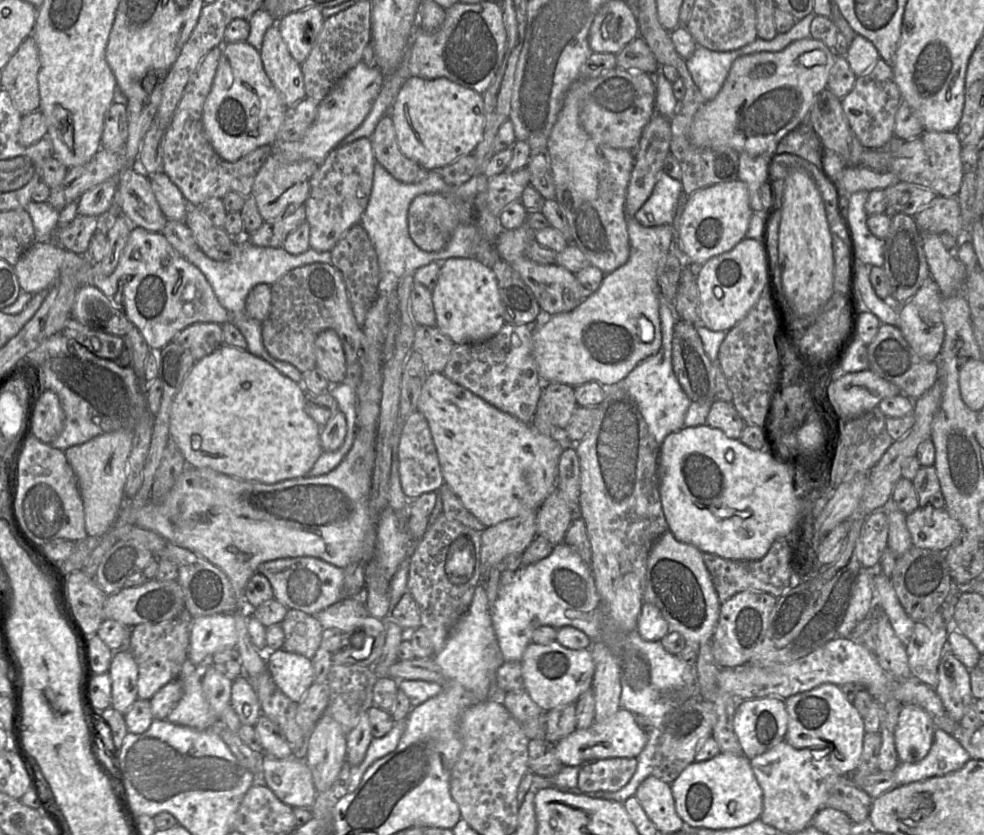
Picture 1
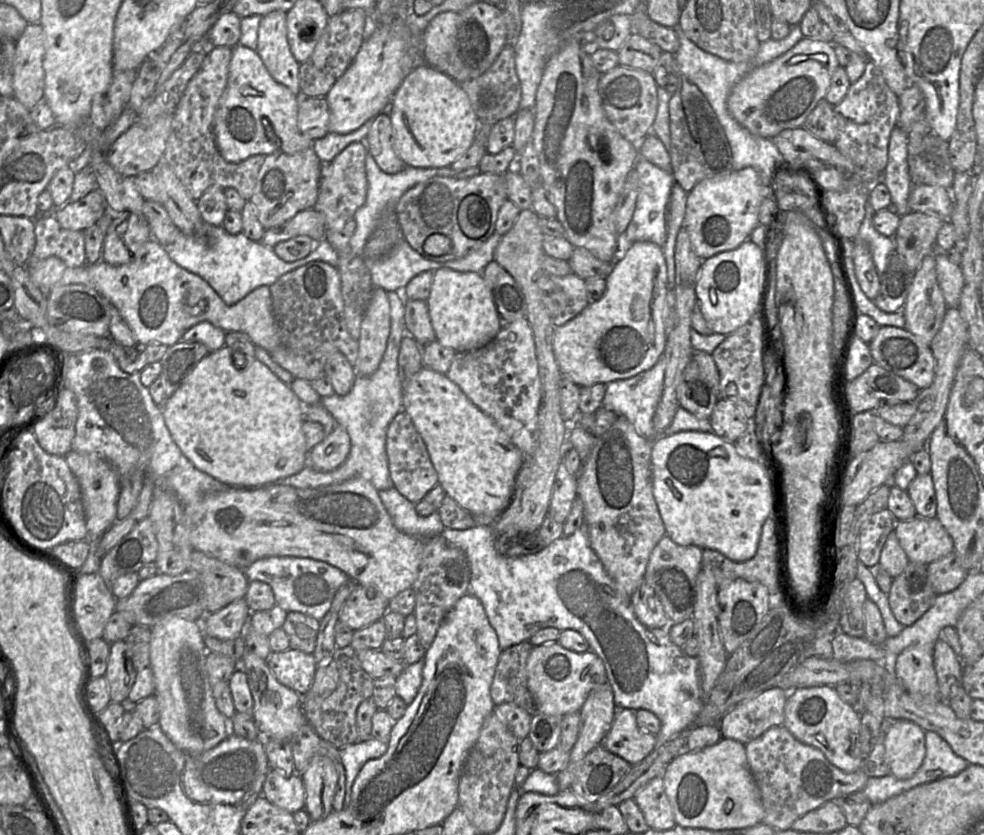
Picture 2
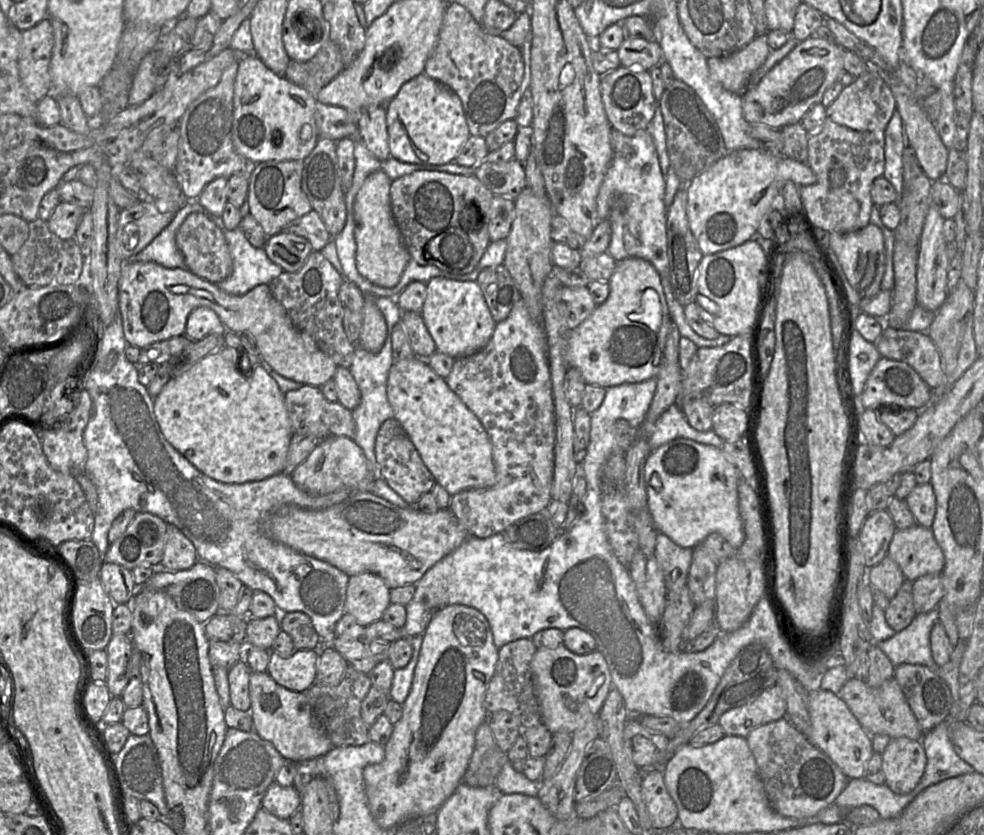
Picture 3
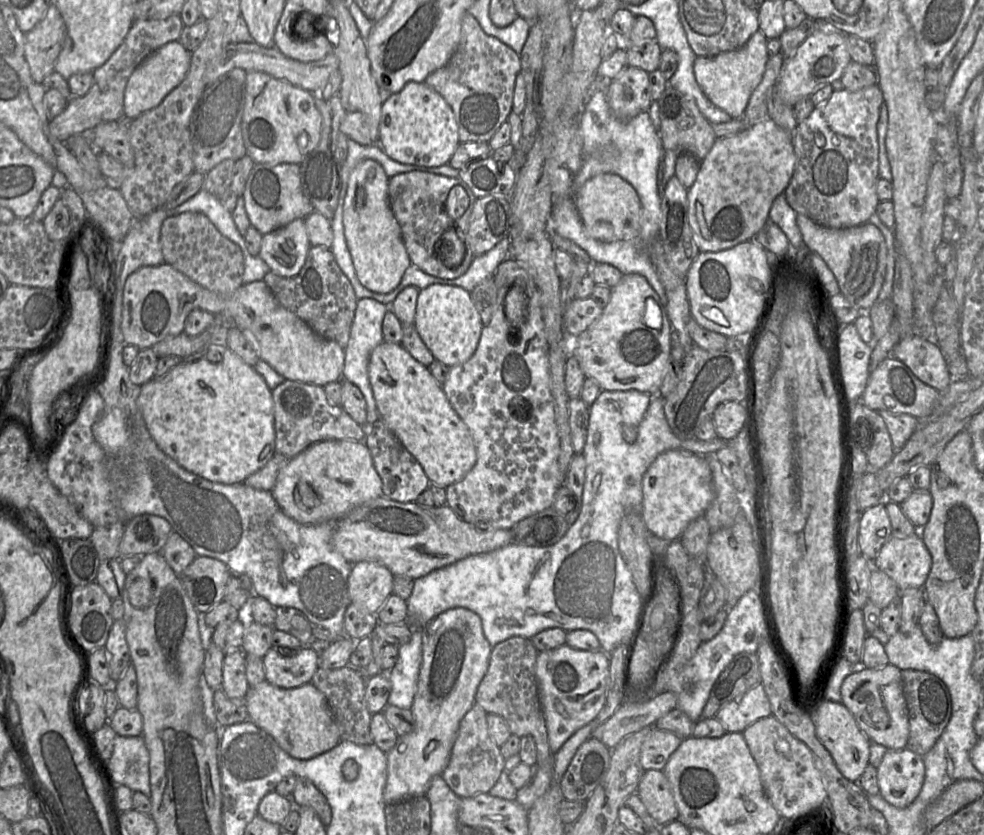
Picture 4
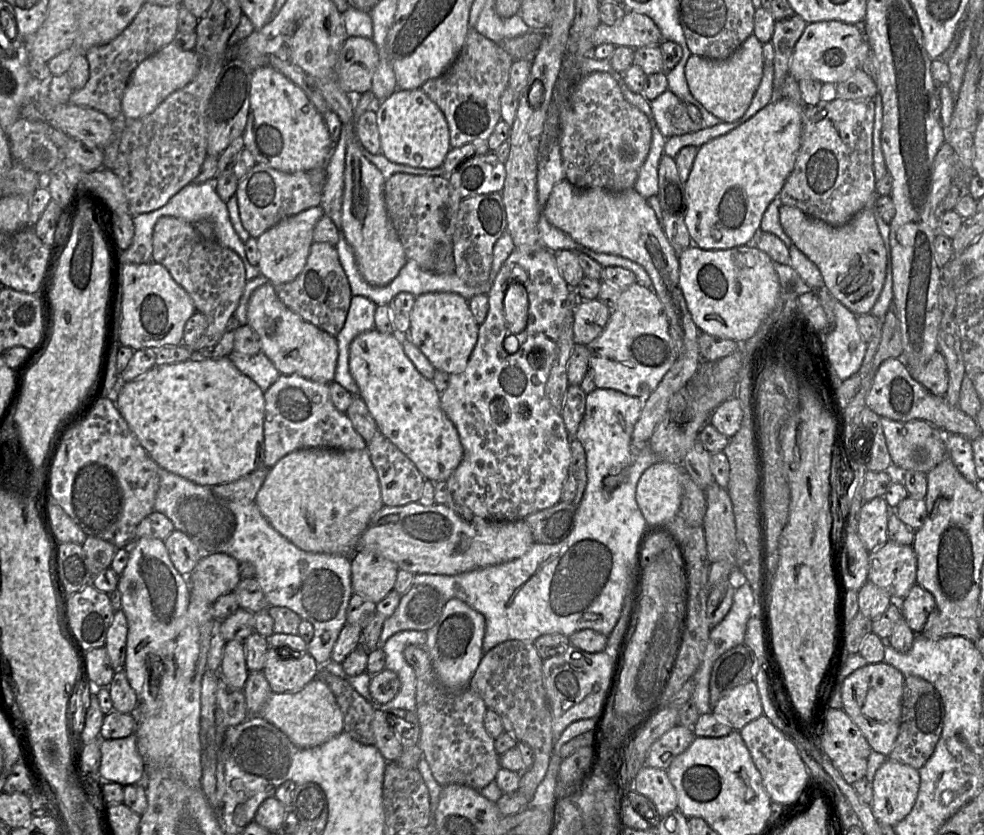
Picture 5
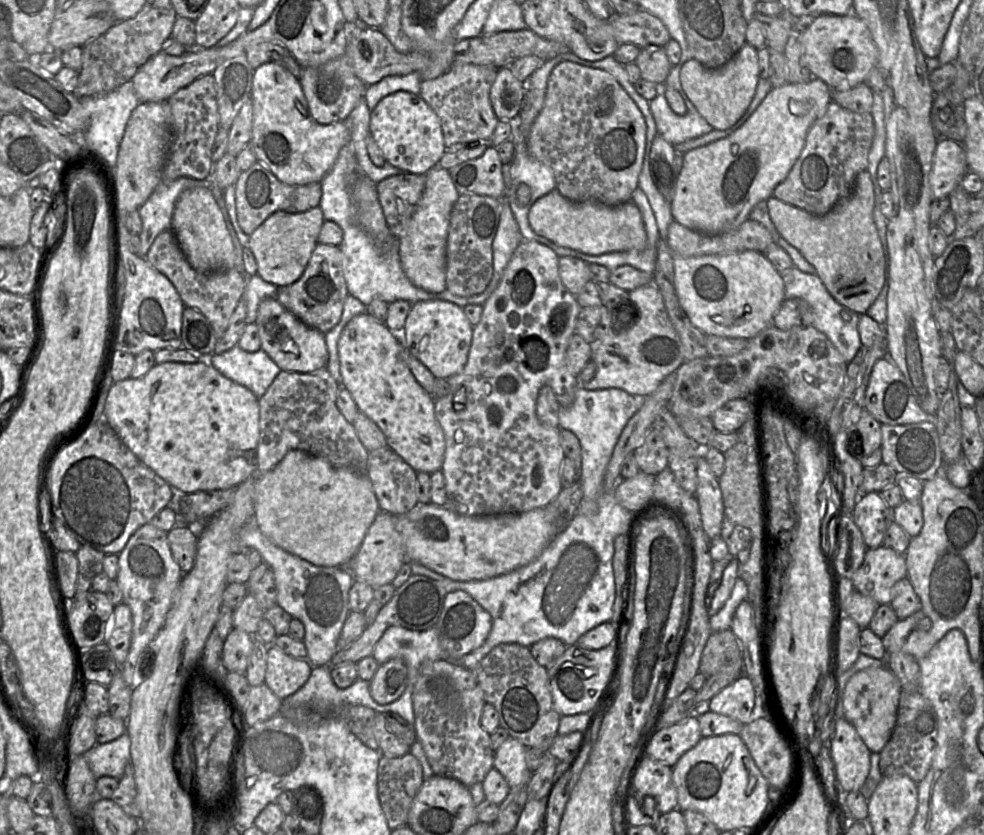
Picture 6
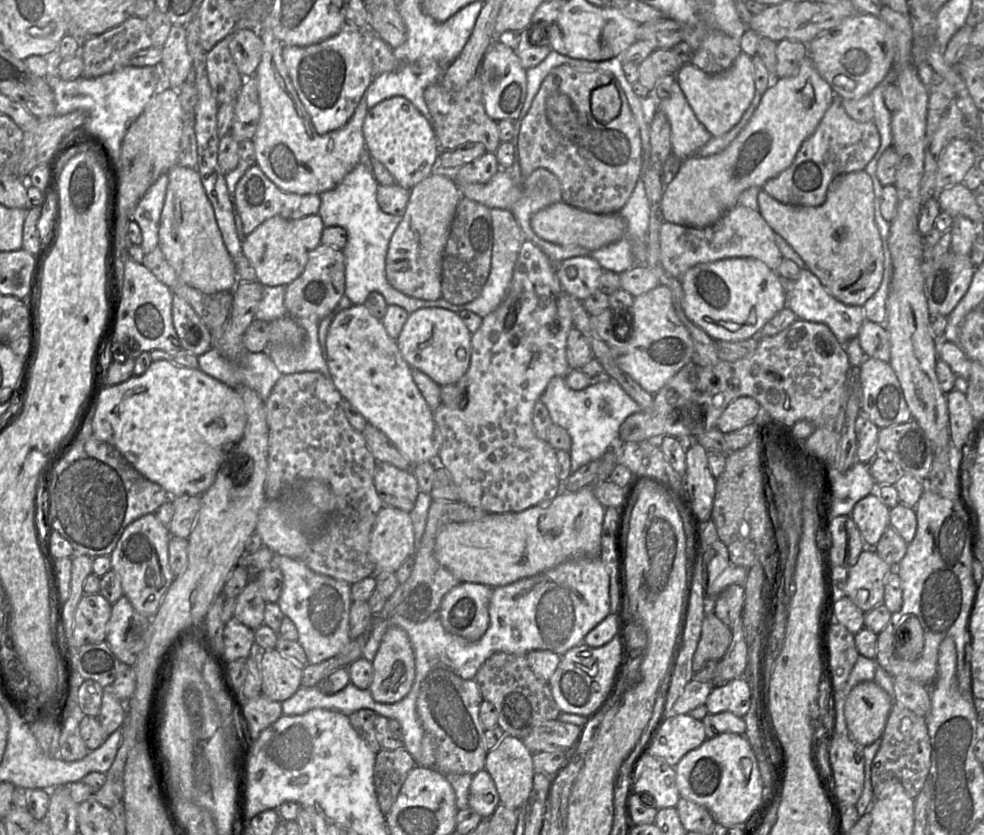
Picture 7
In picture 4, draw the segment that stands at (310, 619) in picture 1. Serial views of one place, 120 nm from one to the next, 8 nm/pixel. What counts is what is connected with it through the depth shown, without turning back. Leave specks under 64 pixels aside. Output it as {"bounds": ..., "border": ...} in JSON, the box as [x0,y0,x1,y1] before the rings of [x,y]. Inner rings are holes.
{"bounds":[274,607,317,647],"border":[[[276,607],[275,610],[274,629],[296,637],[304,647],[317,640],[313,637],[311,623],[300,610],[290,607]]]}

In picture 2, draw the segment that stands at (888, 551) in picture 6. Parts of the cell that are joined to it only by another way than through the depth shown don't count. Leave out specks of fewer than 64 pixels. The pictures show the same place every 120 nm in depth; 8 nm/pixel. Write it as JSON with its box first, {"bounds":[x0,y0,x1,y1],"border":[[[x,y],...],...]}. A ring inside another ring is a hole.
{"bounds":[894,517,954,565],"border":[[[936,517],[896,521],[894,531],[910,562],[928,565],[954,549],[951,536]]]}

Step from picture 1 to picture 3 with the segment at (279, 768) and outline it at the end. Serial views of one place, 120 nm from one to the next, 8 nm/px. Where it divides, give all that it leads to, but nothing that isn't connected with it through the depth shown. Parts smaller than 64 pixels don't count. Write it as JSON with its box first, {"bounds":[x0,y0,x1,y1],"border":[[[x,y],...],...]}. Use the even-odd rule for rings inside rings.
{"bounds":[261,782,301,819],"border":[[[273,782],[262,798],[261,807],[281,819],[289,819],[301,805],[301,793],[292,786]]]}

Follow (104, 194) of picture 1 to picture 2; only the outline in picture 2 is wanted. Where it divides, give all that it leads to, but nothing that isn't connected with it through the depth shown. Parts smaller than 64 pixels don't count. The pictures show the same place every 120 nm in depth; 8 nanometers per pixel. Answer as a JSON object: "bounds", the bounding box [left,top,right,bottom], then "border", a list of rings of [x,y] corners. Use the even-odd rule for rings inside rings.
{"bounds":[53,188,107,231],"border":[[[96,188],[75,202],[53,209],[55,218],[64,229],[84,231],[107,212],[107,204],[103,193]]]}

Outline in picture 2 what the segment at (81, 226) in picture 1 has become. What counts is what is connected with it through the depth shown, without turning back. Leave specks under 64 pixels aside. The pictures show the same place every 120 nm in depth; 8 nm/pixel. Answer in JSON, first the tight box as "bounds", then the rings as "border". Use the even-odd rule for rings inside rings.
{"bounds":[29,212,86,268],"border":[[[52,212],[39,214],[33,220],[36,243],[29,262],[55,256],[70,268],[86,264],[83,231],[64,229]]]}

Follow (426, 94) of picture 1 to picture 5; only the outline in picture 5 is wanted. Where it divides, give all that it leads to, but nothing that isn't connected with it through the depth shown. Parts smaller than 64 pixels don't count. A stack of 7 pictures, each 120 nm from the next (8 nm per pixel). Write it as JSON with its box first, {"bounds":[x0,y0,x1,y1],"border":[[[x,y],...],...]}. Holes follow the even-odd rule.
{"bounds":[376,89,451,169],"border":[[[397,89],[390,97],[381,101],[376,110],[381,153],[391,162],[415,168],[436,169],[443,165],[451,149],[448,123],[440,108],[421,90]]]}

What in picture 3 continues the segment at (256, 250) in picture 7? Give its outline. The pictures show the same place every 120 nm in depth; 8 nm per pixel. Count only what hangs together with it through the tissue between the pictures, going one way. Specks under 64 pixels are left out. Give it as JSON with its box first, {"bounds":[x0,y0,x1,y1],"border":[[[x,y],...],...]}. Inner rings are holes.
{"bounds":[263,232,313,272],"border":[[[279,232],[268,237],[263,248],[269,259],[285,272],[300,270],[313,251],[306,238],[289,232]]]}

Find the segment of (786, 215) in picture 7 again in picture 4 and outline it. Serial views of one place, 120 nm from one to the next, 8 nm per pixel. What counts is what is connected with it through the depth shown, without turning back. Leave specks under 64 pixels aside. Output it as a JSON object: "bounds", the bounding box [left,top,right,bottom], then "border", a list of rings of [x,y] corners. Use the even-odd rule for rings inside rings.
{"bounds":[796,213,887,311],"border":[[[797,213],[796,222],[805,245],[811,253],[818,254],[833,272],[841,294],[859,310],[868,311],[876,302],[886,275],[887,248],[879,228],[868,221],[858,226],[833,229],[822,226],[800,213]]]}

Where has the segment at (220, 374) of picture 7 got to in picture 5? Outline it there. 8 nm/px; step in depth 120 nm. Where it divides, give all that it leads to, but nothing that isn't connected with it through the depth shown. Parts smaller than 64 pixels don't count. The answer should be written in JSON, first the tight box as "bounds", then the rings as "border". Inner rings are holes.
{"bounds":[227,351,280,392],"border":[[[232,351],[227,356],[237,369],[252,379],[265,392],[280,376],[280,372],[263,353],[248,356]]]}

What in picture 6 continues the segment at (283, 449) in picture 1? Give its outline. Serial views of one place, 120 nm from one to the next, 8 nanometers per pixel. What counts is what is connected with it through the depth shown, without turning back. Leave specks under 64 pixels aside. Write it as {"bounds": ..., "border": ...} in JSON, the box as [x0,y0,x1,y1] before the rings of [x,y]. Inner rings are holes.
{"bounds":[103,360,258,494],"border":[[[208,360],[155,363],[143,377],[115,382],[103,417],[137,458],[179,494],[235,488],[258,474],[258,398],[248,388],[223,376]]]}

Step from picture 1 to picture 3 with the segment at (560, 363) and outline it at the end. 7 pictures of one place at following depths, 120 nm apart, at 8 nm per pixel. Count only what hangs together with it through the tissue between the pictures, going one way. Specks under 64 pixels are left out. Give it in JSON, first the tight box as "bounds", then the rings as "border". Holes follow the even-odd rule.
{"bounds":[567,257,672,389],"border":[[[629,257],[616,262],[608,284],[610,292],[607,299],[569,332],[567,365],[577,368],[586,384],[605,389],[657,377],[662,367],[666,338],[672,324],[659,273],[649,261]]]}

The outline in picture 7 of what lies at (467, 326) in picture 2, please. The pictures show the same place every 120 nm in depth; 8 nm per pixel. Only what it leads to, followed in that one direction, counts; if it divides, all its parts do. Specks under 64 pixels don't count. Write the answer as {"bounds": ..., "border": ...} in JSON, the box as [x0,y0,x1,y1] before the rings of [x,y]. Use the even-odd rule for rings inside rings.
{"bounds":[396,307,471,386],"border":[[[426,307],[409,314],[396,343],[412,369],[420,370],[443,386],[457,383],[466,373],[471,358],[471,335],[458,313]]]}

